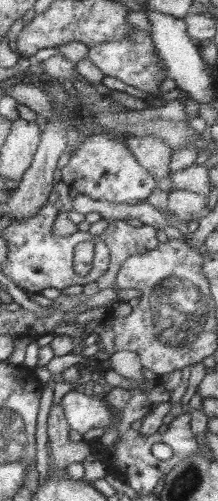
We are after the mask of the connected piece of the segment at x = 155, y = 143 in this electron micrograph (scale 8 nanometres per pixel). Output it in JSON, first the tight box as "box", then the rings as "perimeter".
{"box":[125,136,172,179],"perimeter":[[[144,136],[125,141],[128,150],[155,179],[163,179],[170,174],[172,148],[159,137]]]}

